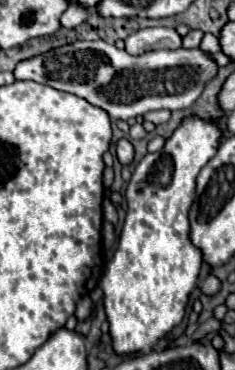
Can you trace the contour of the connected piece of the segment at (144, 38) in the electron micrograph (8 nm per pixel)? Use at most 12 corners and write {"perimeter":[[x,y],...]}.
{"perimeter":[[140,28],[126,38],[128,54],[176,50],[174,28]]}

